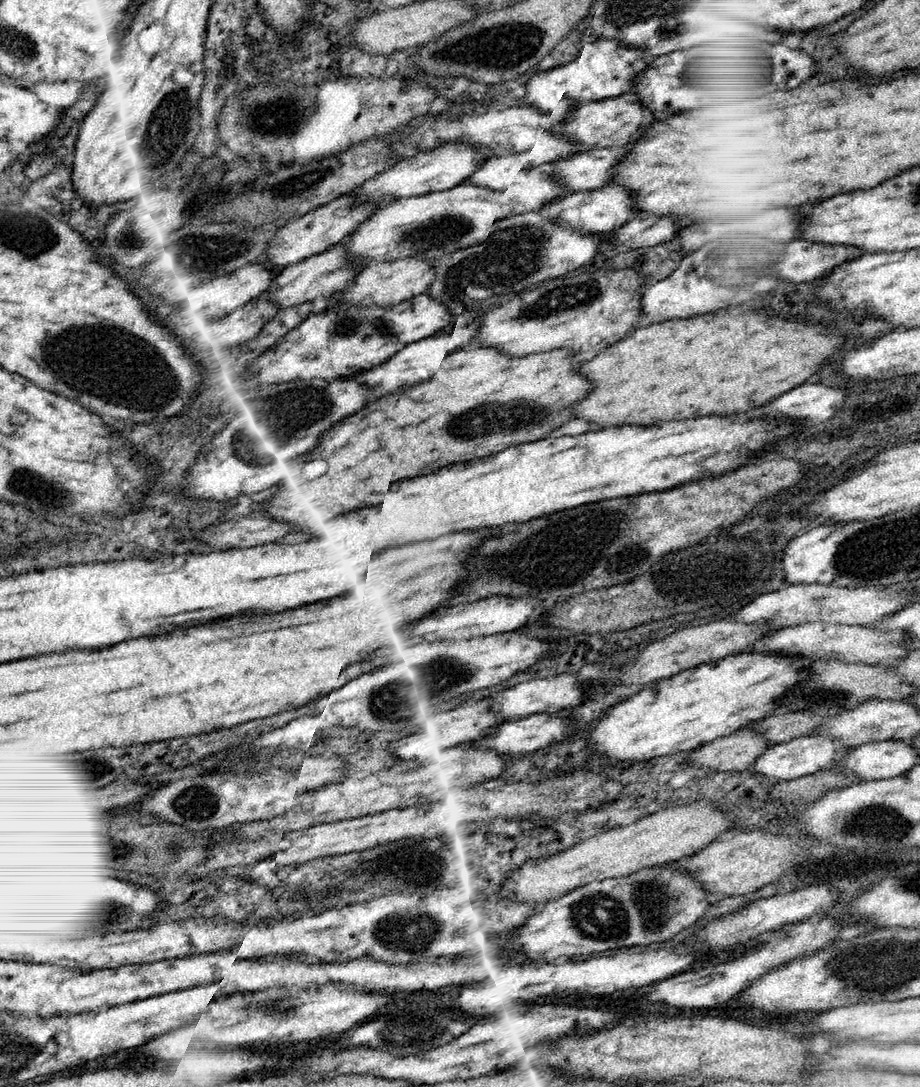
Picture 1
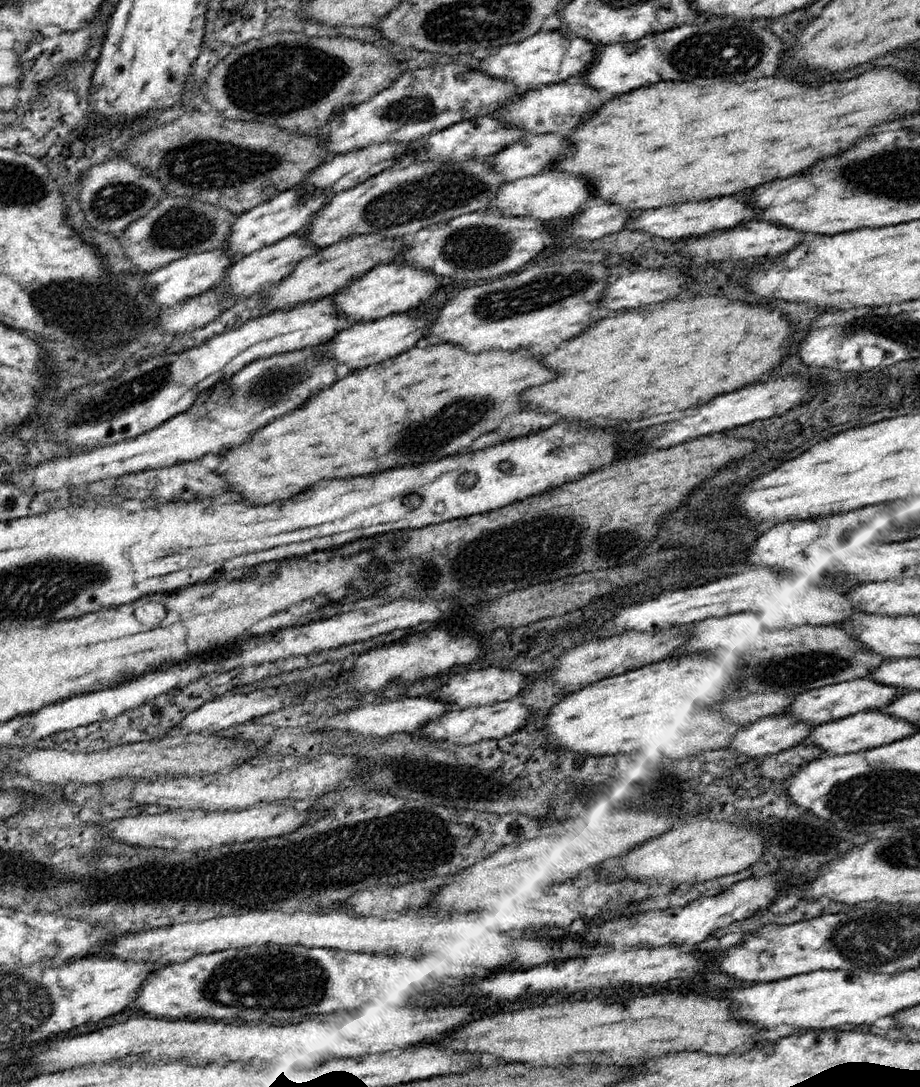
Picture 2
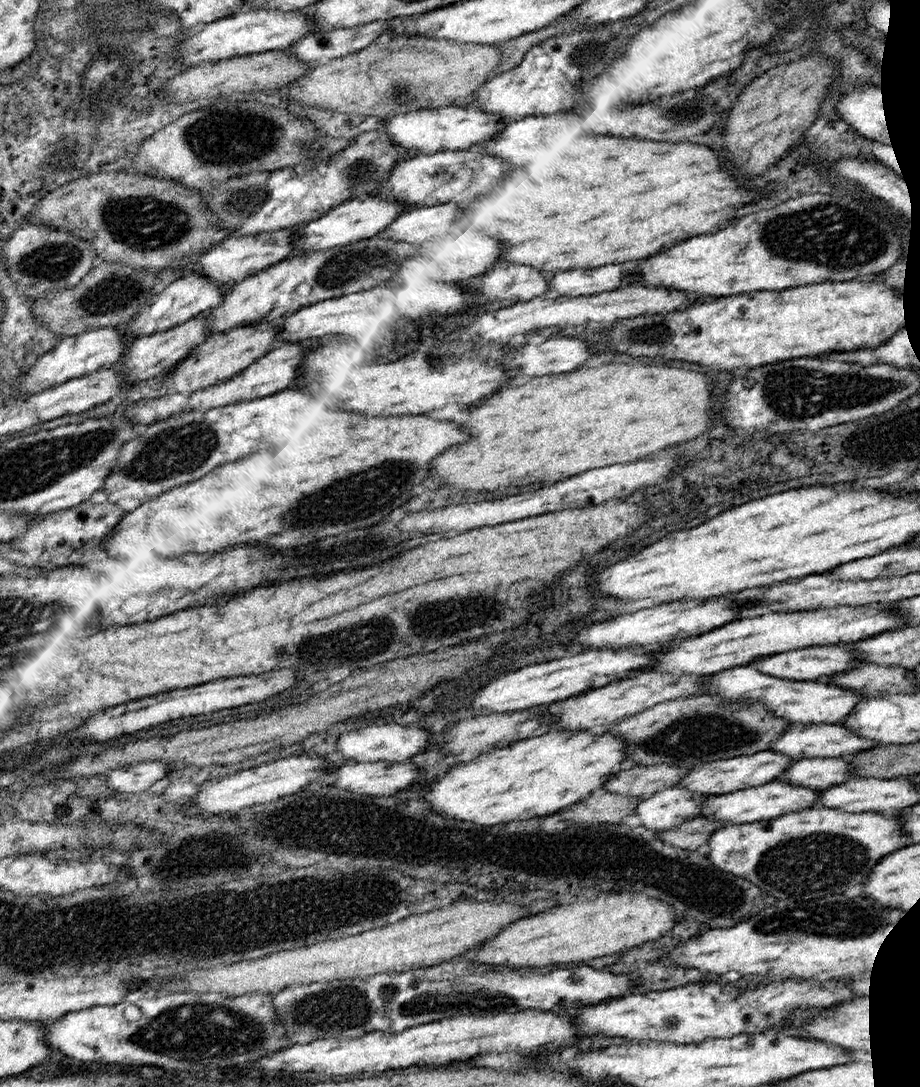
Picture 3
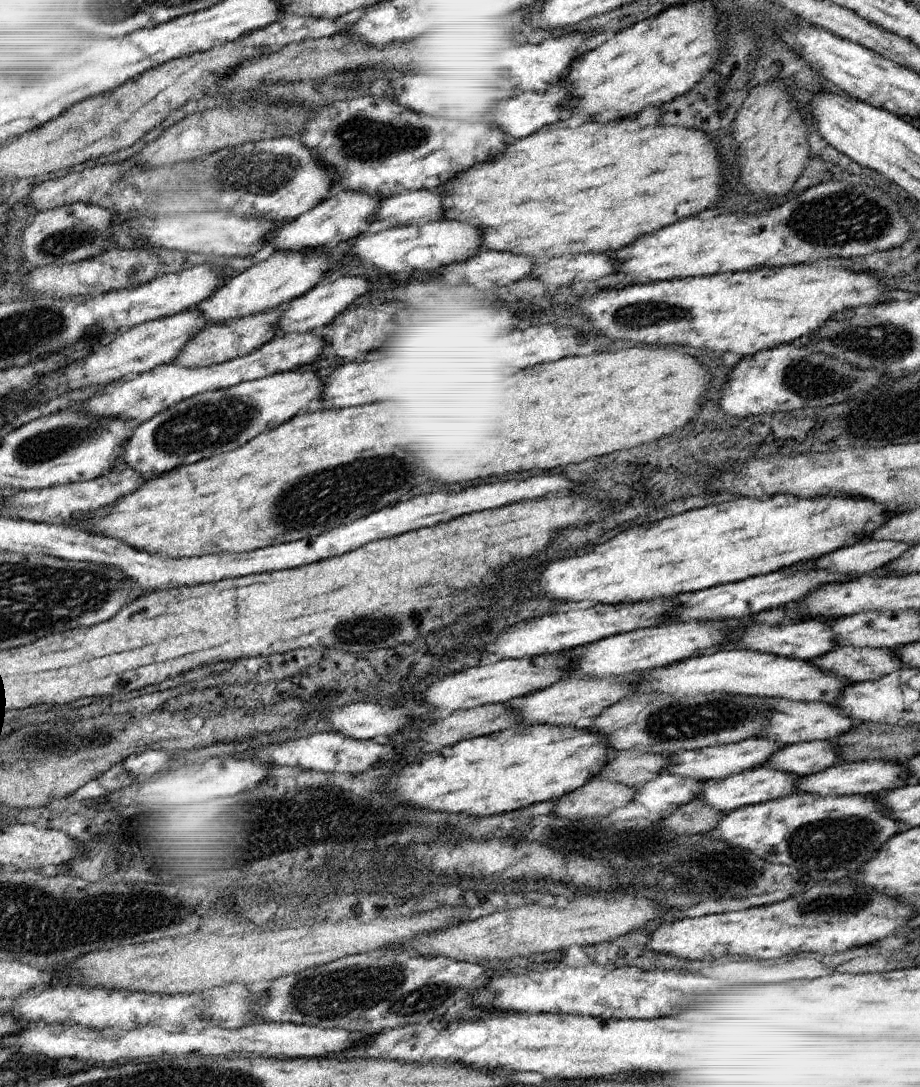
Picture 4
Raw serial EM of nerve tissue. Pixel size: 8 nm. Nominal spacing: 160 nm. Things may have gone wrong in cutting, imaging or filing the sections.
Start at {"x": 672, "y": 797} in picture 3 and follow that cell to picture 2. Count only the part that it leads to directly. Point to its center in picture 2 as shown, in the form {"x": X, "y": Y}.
{"x": 781, "y": 732}

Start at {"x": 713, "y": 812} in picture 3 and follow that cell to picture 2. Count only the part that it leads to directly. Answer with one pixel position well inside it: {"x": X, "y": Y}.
{"x": 869, "y": 730}

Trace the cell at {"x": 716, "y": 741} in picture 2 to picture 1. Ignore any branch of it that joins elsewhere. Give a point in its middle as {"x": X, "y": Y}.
{"x": 738, "y": 753}

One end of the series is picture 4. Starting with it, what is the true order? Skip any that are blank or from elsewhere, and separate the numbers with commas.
4, 3, 2, 1

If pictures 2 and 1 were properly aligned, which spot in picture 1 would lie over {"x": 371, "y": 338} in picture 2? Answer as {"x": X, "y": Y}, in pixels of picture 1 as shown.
{"x": 361, "y": 374}

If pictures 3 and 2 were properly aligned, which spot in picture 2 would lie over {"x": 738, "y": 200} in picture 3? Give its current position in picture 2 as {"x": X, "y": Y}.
{"x": 774, "y": 143}

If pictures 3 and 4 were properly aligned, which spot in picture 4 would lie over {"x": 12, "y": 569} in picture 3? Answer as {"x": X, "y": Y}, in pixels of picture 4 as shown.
{"x": 57, "y": 540}

